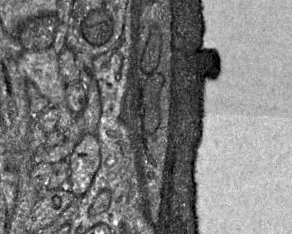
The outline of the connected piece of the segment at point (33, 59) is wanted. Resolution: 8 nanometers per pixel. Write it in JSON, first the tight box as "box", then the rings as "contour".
{"box":[16,47,74,136],"contour":[[[52,47],[39,51],[23,51],[16,59],[18,68],[27,81],[34,83],[39,92],[57,109],[59,118],[56,130],[64,136],[74,120],[67,108],[66,86],[59,72],[59,54]]]}

